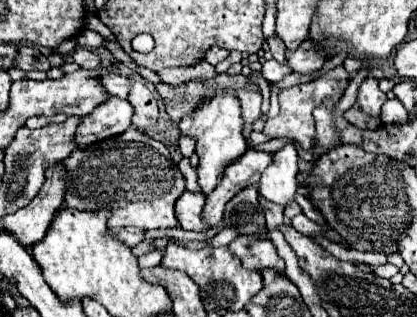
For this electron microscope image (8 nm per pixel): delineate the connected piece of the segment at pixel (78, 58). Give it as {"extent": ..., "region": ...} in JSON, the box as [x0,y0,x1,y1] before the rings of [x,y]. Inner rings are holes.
{"extent":[73,49,101,69],"region":[[[77,49],[77,51],[73,53],[73,61],[75,61],[79,67],[83,67],[83,69],[95,69],[95,67],[101,65],[99,55],[93,53],[93,51],[87,51],[87,49]]]}

